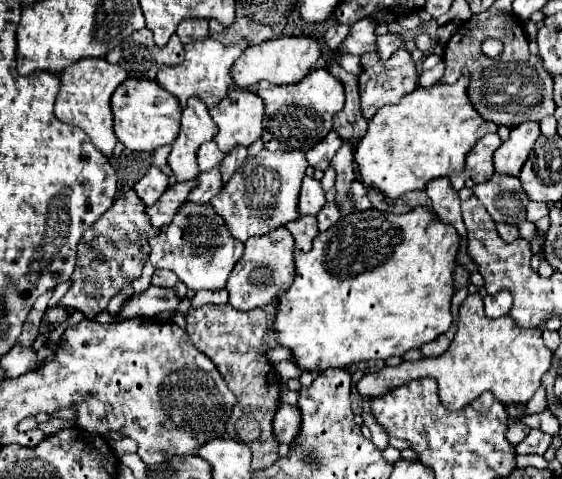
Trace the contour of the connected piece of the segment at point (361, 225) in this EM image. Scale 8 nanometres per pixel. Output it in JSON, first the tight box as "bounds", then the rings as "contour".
{"bounds":[276,206,460,372],"contour":[[[418,206],[410,212],[404,214],[394,214],[394,212],[380,212],[376,208],[370,210],[356,210],[348,216],[342,216],[340,222],[336,222],[336,226],[330,226],[326,232],[320,232],[314,240],[314,246],[310,252],[304,254],[296,254],[294,262],[296,262],[296,278],[292,282],[292,286],[286,290],[286,294],[282,294],[278,298],[278,316],[276,316],[276,334],[278,334],[278,342],[286,348],[292,350],[294,362],[300,368],[306,368],[310,372],[320,372],[330,368],[346,368],[350,364],[358,364],[362,360],[386,360],[390,356],[402,356],[404,352],[412,350],[412,348],[420,348],[422,344],[432,342],[434,338],[438,338],[440,334],[444,334],[450,324],[454,322],[452,316],[452,296],[454,296],[454,268],[456,268],[456,254],[460,248],[460,236],[456,234],[454,226],[448,226],[448,222],[440,222],[440,218],[436,218],[436,214],[430,208]]]}

